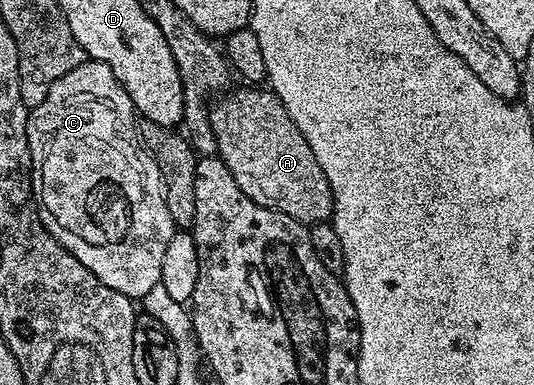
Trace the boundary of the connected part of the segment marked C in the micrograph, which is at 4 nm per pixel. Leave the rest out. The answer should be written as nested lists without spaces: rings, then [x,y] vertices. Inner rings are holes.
[[[87,58],[81,66],[77,66],[77,70],[69,70],[69,74],[57,78],[57,82],[49,86],[45,102],[30,109],[27,118],[27,137],[31,151],[31,189],[35,191],[35,205],[39,208],[39,220],[45,226],[45,230],[49,230],[49,234],[53,234],[53,238],[57,238],[57,242],[61,242],[61,246],[65,246],[65,250],[69,250],[69,254],[73,254],[73,258],[77,258],[77,262],[85,266],[85,270],[97,274],[97,278],[101,278],[105,286],[125,294],[132,302],[142,301],[143,296],[149,294],[149,290],[153,290],[153,286],[161,284],[161,261],[169,246],[169,238],[175,236],[177,229],[173,218],[169,218],[169,206],[165,206],[161,170],[157,162],[150,159],[141,147],[135,107],[124,92],[121,82],[117,82],[113,70],[109,70],[105,62]]]

